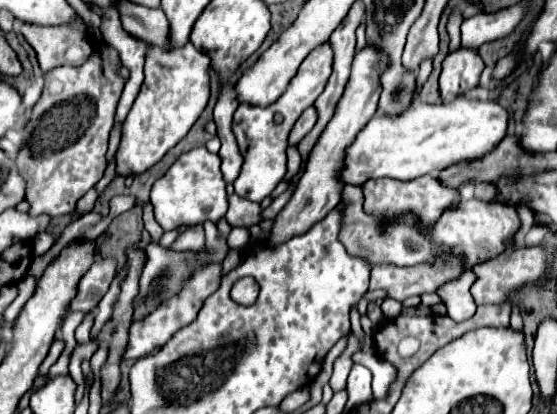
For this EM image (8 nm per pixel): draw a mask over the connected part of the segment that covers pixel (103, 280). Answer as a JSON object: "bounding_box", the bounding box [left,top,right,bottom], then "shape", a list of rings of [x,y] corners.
{"bounding_box":[65,259,115,315],"shape":[[[99,259],[89,267],[89,271],[79,279],[77,283],[77,295],[69,301],[65,315],[71,315],[75,311],[91,311],[101,297],[107,293],[111,281],[115,277],[115,261],[113,259]]]}

